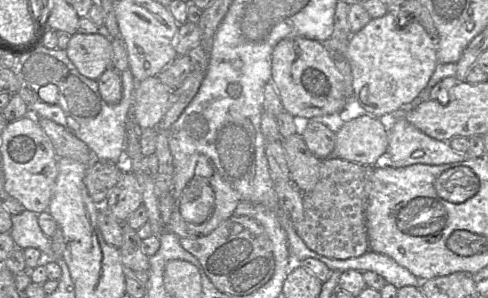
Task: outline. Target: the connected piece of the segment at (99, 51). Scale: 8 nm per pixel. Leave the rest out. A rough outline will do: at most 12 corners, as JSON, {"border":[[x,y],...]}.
{"border":[[71,35],[66,52],[97,80],[112,63],[112,38]]}

